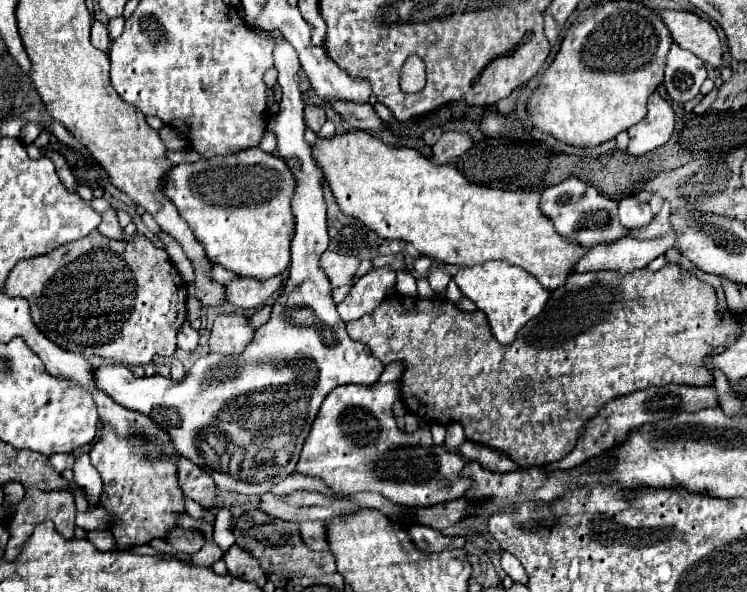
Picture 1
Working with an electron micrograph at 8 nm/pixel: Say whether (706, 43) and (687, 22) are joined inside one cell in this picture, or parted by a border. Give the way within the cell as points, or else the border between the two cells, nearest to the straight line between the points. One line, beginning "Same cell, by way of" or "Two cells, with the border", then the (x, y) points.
Same cell, by way of (701, 29)

